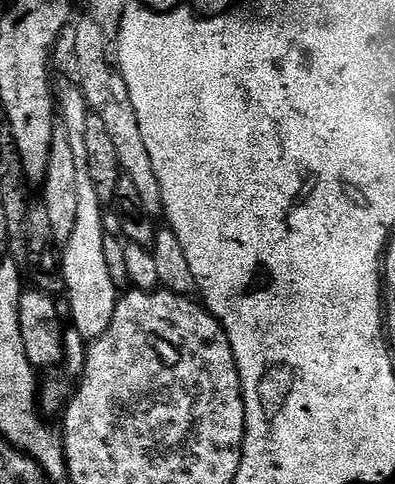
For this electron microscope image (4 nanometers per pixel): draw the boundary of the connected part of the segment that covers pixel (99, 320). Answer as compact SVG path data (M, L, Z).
M78 83L63 84L60 88L58 85L57 108L61 113L62 127L63 124L67 127L65 135L77 165L77 224L73 226L73 234L69 234L69 238L61 248L63 287L72 311L69 319L70 327L77 334L81 334L85 342L90 342L101 338L101 334L109 330L109 322L113 322L113 310L117 306L121 292L113 286L113 281L109 278L108 263L105 262L104 205L97 198L97 190L93 190L93 182L89 178L89 166L85 162L85 122L89 109Z

